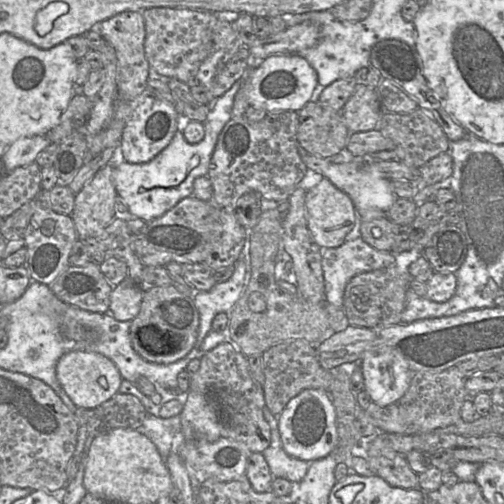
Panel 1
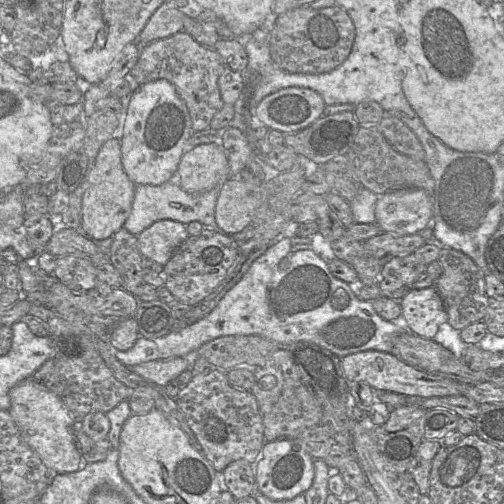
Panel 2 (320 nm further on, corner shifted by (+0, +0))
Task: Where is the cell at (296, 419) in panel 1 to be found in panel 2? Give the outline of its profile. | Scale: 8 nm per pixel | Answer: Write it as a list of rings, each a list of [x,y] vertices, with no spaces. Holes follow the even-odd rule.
[[[278,439],[265,442],[255,470],[257,490],[271,500],[289,500],[309,489],[314,478],[314,459],[301,440]]]

